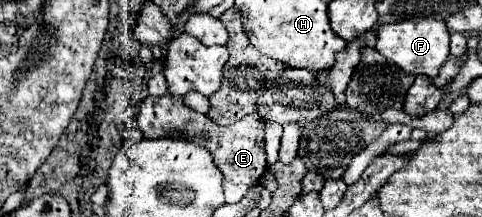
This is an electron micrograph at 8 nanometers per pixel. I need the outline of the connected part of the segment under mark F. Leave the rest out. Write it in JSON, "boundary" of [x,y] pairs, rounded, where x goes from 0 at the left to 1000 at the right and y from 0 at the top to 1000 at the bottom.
{"boundary":[[[849,83],[815,111],[795,111],[782,138],[782,240],[803,276],[815,276],[844,341],[882,341],[902,359],[911,313],[932,258],[932,138],[919,92],[902,83]]]}

